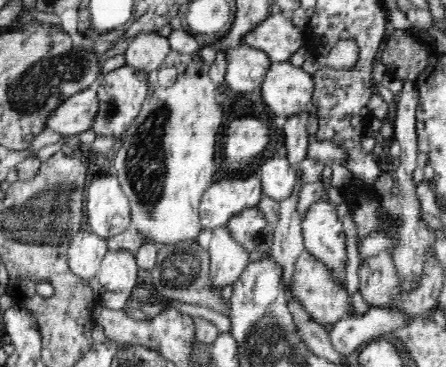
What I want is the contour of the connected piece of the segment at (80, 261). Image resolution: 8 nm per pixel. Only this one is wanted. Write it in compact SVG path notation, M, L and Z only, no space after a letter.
M84 223L70 239L68 264L77 277L89 281L96 275L107 253L107 239L95 234L89 224Z

